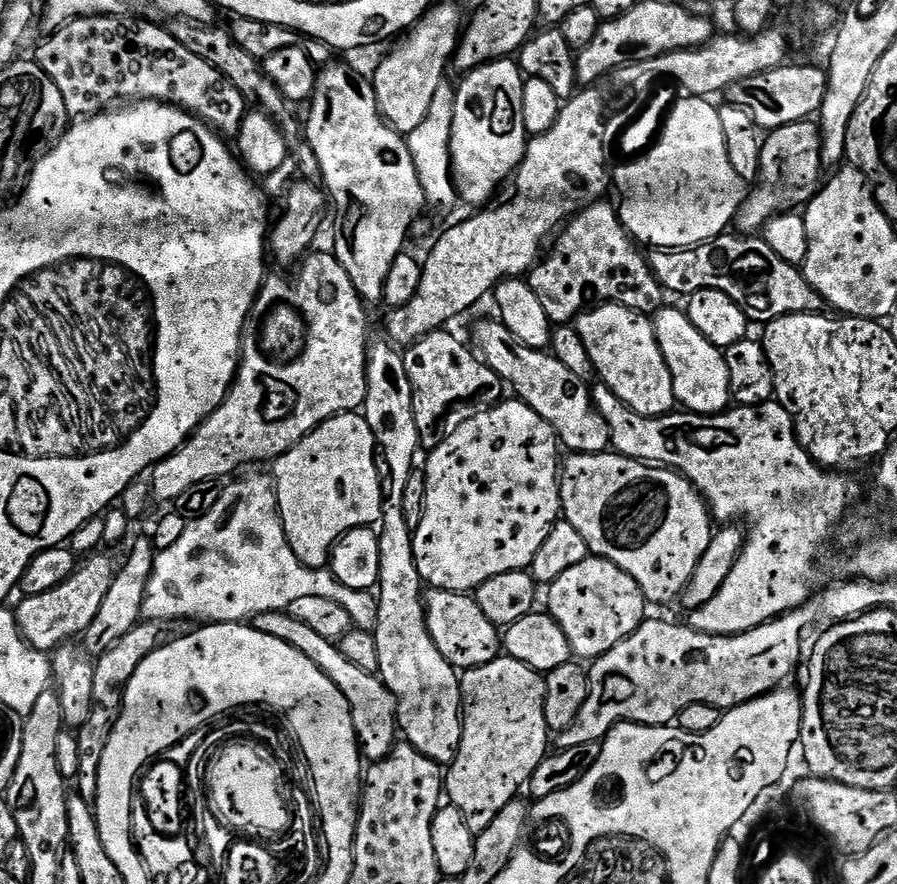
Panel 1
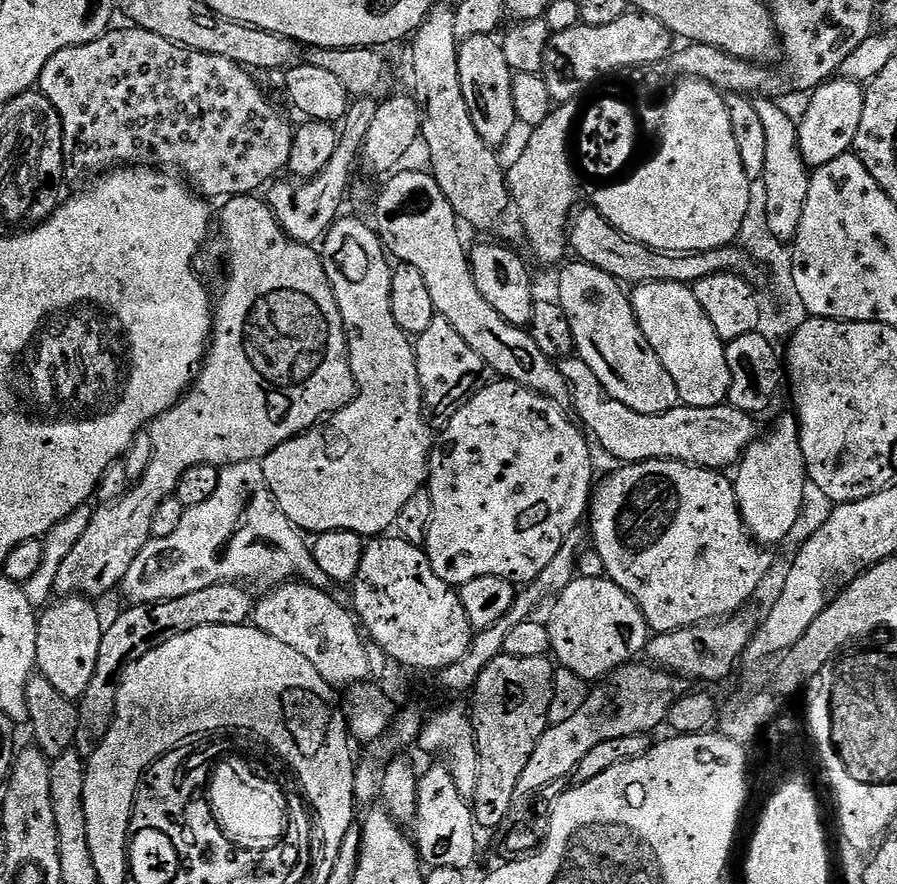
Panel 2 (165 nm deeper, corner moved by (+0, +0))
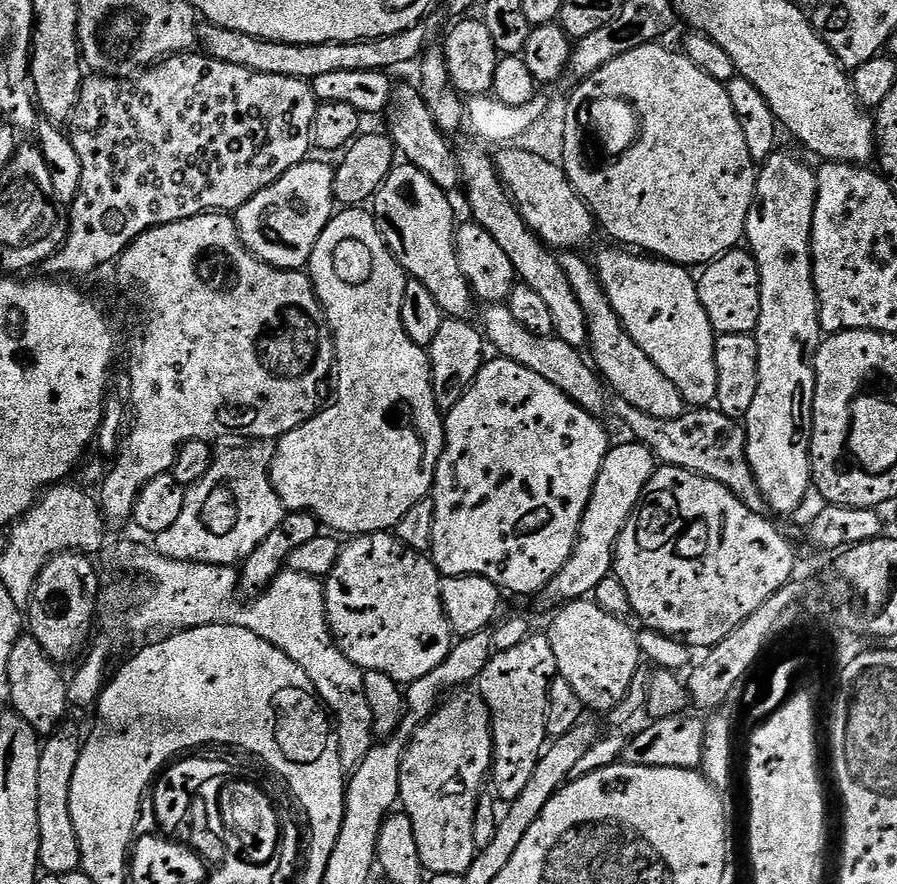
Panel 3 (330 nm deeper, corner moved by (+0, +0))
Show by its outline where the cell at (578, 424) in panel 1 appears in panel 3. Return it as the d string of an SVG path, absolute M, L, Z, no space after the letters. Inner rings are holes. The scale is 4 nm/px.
M407 162L393 167L392 173L384 179L384 185L374 197L374 215L376 225L380 227L380 233L391 252L396 255L396 260L404 267L413 280L420 280L430 294L434 294L434 302L443 310L448 318L468 318L471 317L474 297L472 288L468 285L466 274L462 274L462 266L458 262L456 253L456 230L458 219L452 213L452 204L449 193L443 192L435 182L428 177L425 172L418 170Z

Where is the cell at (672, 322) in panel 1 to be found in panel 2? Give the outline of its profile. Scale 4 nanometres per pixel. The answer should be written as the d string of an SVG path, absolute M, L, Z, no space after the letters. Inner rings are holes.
M674 282L637 284L631 289L632 309L642 334L658 354L666 374L678 386L680 404L690 408L719 408L728 399L730 370L726 366L725 341L718 338L706 310L698 306L691 287Z

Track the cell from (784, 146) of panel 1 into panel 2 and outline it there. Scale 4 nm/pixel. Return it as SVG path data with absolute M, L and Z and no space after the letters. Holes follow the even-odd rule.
M843 78L827 80L825 84L821 84L811 93L812 101L809 102L804 117L799 117L798 120L798 138L800 139L802 158L808 163L809 169L815 170L826 166L826 162L834 162L834 158L847 156L853 151L858 134L858 122L862 122L864 93L865 89L861 85L855 84L853 80Z

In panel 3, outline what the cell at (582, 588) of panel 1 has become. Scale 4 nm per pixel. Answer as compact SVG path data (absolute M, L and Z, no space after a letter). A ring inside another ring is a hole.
M592 598L570 600L556 614L552 625L546 629L546 635L550 642L550 650L554 650L554 662L559 679L570 682L570 686L574 686L578 698L582 698L584 707L589 713L612 712L614 706L618 706L626 698L630 690L630 682L634 682L634 674L642 668L640 637L637 630L627 624L629 622L627 619L608 613Z

